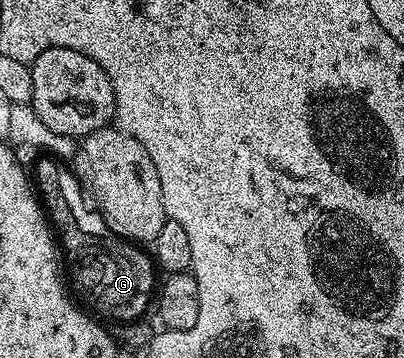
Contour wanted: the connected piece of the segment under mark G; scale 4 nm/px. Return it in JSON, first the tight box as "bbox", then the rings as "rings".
{"bbox":[35,155,155,323],"rings":[[[49,155],[41,156],[45,157],[37,161],[35,189],[52,228],[59,234],[63,261],[64,264],[65,261],[69,264],[69,273],[73,276],[78,291],[102,313],[102,318],[110,317],[110,322],[120,323],[144,318],[145,308],[148,305],[150,308],[151,294],[155,289],[155,269],[151,264],[150,254],[140,253],[136,244],[112,233],[85,194],[75,187],[74,174],[66,166],[65,170],[60,160]]]}

